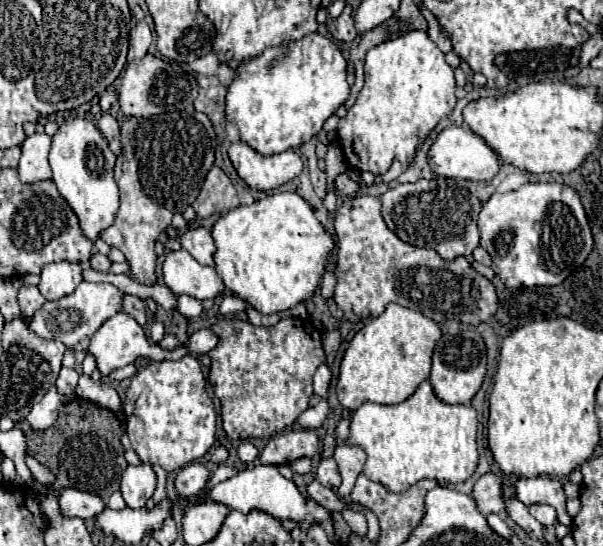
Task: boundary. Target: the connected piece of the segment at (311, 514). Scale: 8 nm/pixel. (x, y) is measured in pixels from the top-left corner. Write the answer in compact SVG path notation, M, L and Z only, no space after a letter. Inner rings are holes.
M256 465L252 469L244 469L240 473L236 473L234 477L218 483L210 493L208 497L204 499L212 499L212 501L218 501L218 503L224 503L232 509L238 509L242 513L248 513L252 509L262 509L270 515L274 515L276 519L294 519L298 521L298 525L302 529L308 529L310 523L320 523L326 519L326 515L330 511L326 511L322 505L318 505L316 501L308 501L300 495L300 491L296 489L294 481L290 479L284 479L280 473L278 473L278 467L276 465Z

